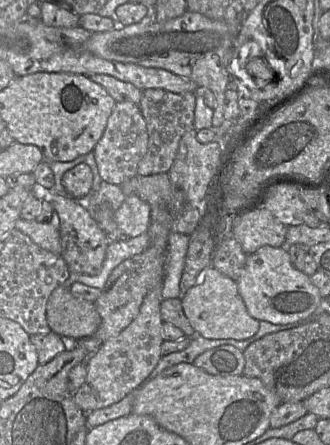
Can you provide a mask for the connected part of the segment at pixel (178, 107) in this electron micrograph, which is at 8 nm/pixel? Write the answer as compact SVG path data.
M163 89L142 91L138 105L147 126L148 146L137 168L138 176L168 173L178 152L181 138L194 128L196 93L172 93Z

